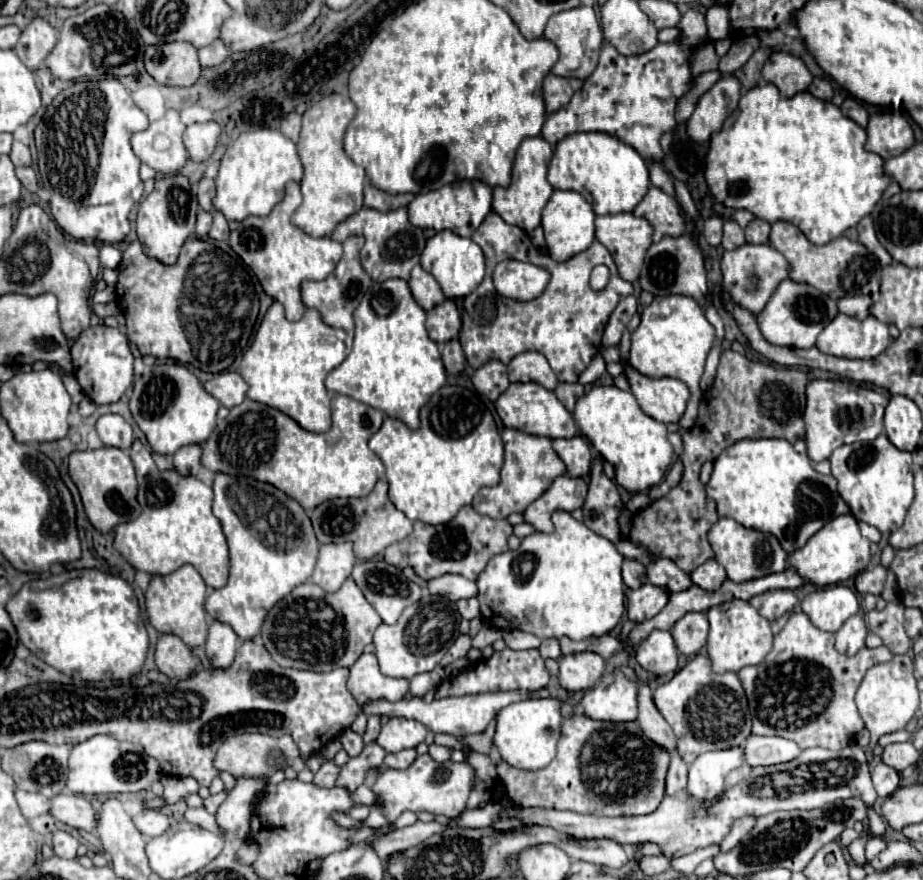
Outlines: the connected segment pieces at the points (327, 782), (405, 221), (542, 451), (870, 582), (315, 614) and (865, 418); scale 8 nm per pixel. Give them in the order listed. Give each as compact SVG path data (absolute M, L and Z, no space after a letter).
M323 762L323 766L317 770L313 782L323 788L333 788L337 778L339 778L339 766L335 766L333 762Z
M361 208L351 218L343 220L335 228L331 238L335 238L337 242L345 242L353 234L365 236L365 246L361 250L361 262L363 262L363 268L367 270L367 274L377 282L383 282L387 278L409 280L411 268L415 264L419 264L419 256L421 256L421 252L425 248L423 230L409 222L407 208L397 208L397 210L391 210L391 212Z
M505 430L503 444L505 444L505 464L501 468L501 482L493 488L481 488L471 502L471 506L479 514L499 520L507 518L513 512L521 514L531 502L535 502L551 486L555 478L567 474L561 458L555 454L551 446L551 438L541 438L519 430Z
M881 564L875 566L875 568L869 568L869 570L863 570L857 580L855 580L855 588L861 592L861 594L875 594L879 596L883 592L883 582L885 582L885 576L887 576L887 568L883 568Z
M347 578L333 594L323 592L313 582L305 582L269 610L261 626L261 638L271 658L283 668L331 672L341 666L353 666L363 648L371 644L373 632L381 622L353 578Z
M813 380L807 386L807 454L813 462L827 460L835 448L857 440L875 440L883 430L883 412L889 398L882 392L847 380Z

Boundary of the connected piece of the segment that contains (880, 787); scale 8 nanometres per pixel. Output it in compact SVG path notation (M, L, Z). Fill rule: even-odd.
M883 762L875 764L871 776L873 776L873 786L875 786L879 798L887 798L889 794L893 794L899 788L899 778L901 778L899 772Z

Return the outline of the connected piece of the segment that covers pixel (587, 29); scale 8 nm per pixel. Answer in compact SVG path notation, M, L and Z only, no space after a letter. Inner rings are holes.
M579 6L573 10L563 10L559 14L553 14L545 26L543 36L547 40L551 40L559 50L559 60L551 70L553 74L585 80L595 70L597 60L599 60L599 52L603 46L603 32L601 32L601 26L599 26L599 20L597 20L597 14L593 8Z

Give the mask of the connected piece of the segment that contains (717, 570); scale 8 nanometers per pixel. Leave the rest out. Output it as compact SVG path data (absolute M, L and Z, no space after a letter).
M713 558L707 560L707 562L701 564L697 570L691 572L691 580L693 580L693 584L697 584L699 588L709 590L709 592L719 590L721 584L725 582L725 578L727 578L727 574L725 574L723 566L717 564Z

